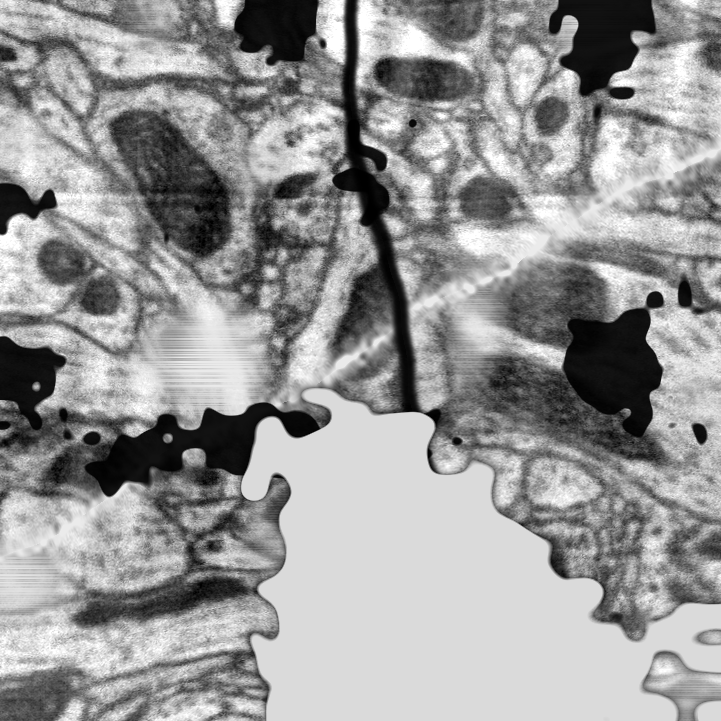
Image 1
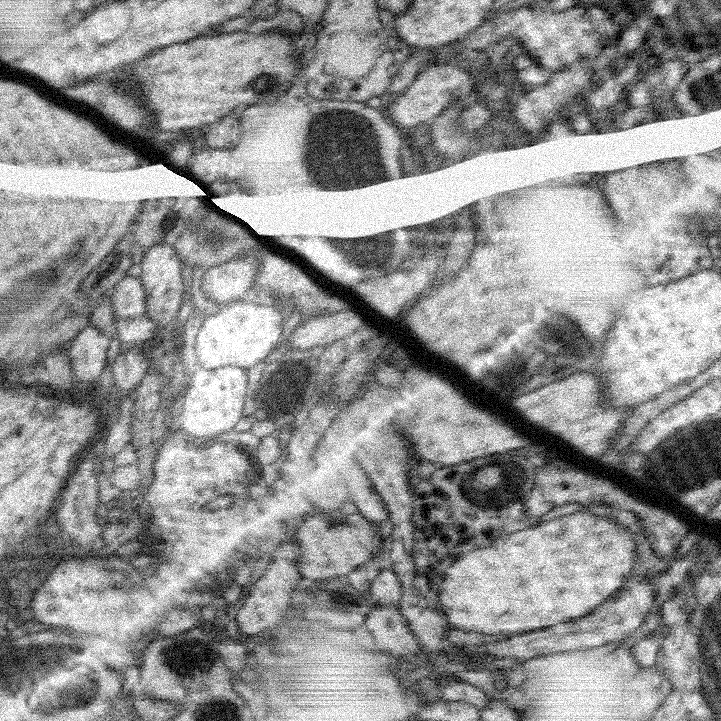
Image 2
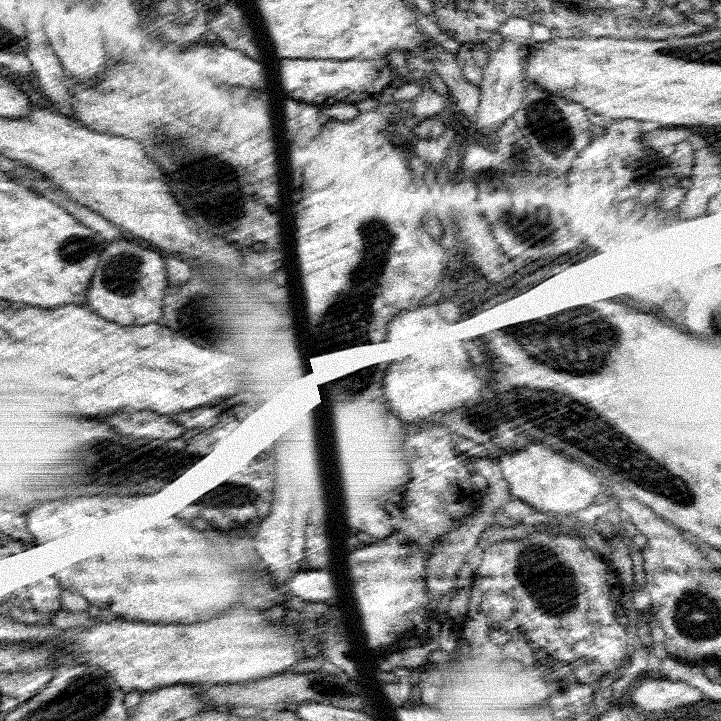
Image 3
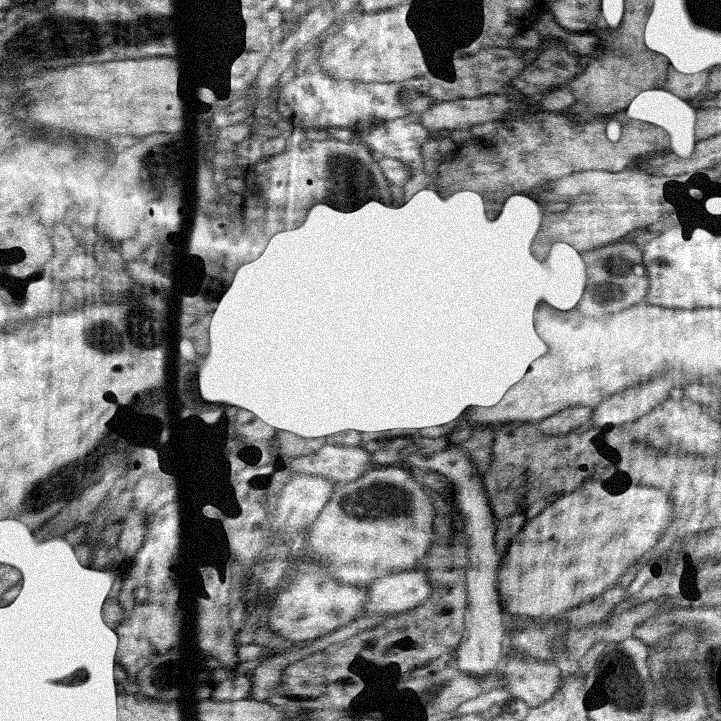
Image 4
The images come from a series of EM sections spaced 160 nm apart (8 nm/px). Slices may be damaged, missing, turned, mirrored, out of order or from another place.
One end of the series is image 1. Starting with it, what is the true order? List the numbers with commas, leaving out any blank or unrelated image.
1, 3, 4, 2

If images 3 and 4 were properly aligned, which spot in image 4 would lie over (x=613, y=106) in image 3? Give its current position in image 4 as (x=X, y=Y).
(x=114, y=124)

